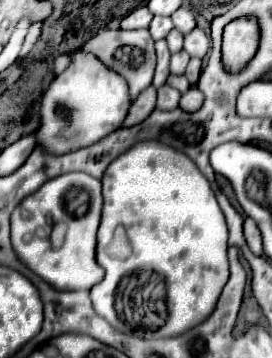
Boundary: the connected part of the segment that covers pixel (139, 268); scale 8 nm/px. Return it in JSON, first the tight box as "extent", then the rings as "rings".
{"extent":[90,143,228,339],"rings":[[[138,143],[110,163],[102,177],[104,209],[98,227],[96,259],[104,267],[104,279],[90,289],[90,297],[98,315],[102,315],[114,329],[138,335],[142,339],[174,337],[188,331],[194,323],[202,323],[222,293],[228,279],[226,257],[226,221],[210,189],[208,179],[194,167],[194,161],[162,147],[162,143]]]}

